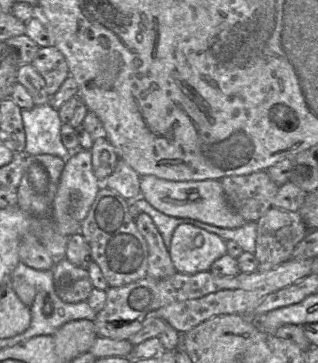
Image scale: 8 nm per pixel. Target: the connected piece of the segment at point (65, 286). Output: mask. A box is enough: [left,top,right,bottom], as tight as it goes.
[53,259,94,303]

